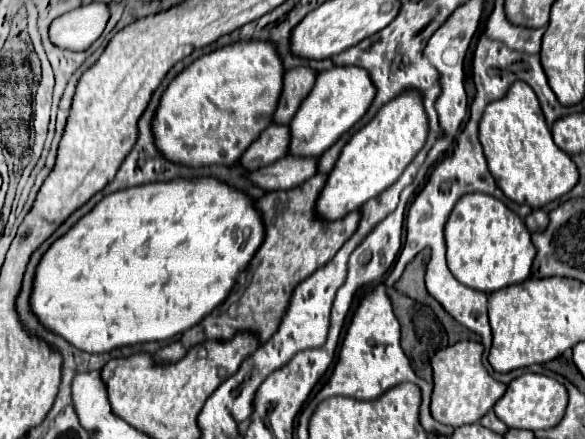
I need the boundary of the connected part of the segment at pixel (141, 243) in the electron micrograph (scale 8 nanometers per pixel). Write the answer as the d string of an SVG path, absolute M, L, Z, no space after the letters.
M202 176L202 178L174 178L174 182L150 182L146 186L136 186L136 188L126 188L114 194L104 196L92 212L82 216L62 238L58 238L48 252L42 256L38 270L36 270L36 280L34 280L34 290L32 290L32 310L40 318L46 328L52 332L64 336L72 346L92 352L92 354L102 354L110 352L120 346L132 346L132 344L142 344L150 340L166 340L176 334L182 334L196 326L202 318L206 318L214 308L218 308L230 294L230 290L236 286L238 278L248 270L254 254L258 252L258 246L266 238L266 230L262 230L262 218L258 218L258 210L254 210L254 198L248 196L246 192L226 184L220 178L212 176Z

